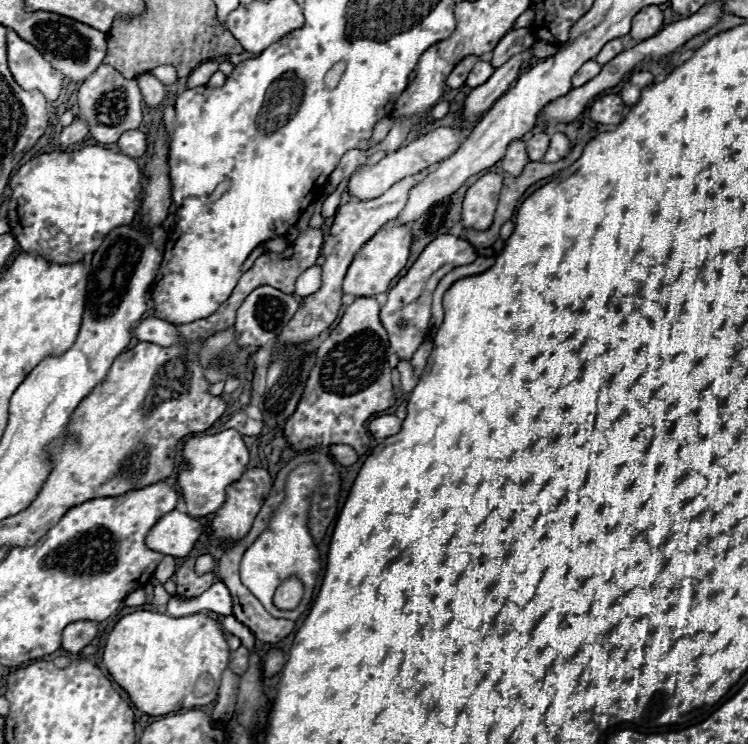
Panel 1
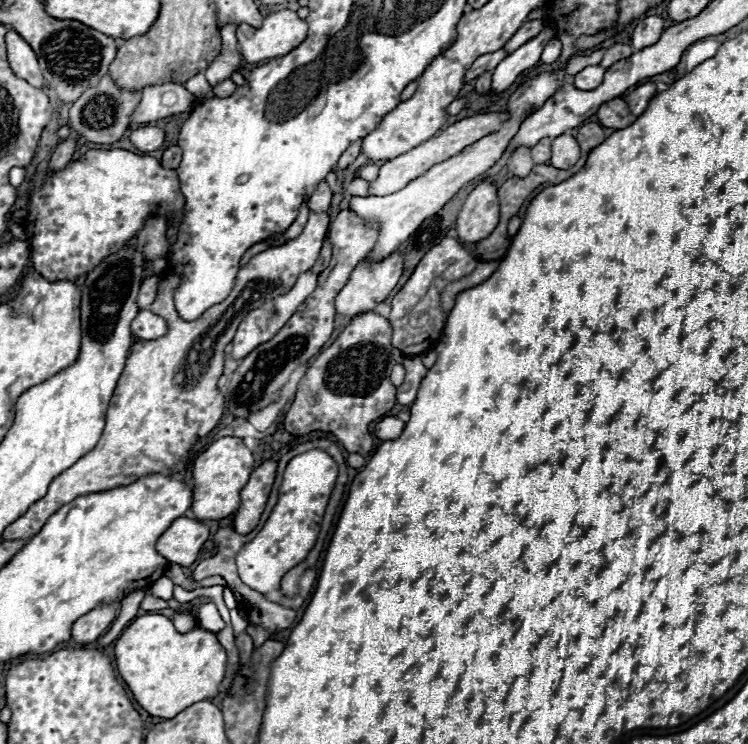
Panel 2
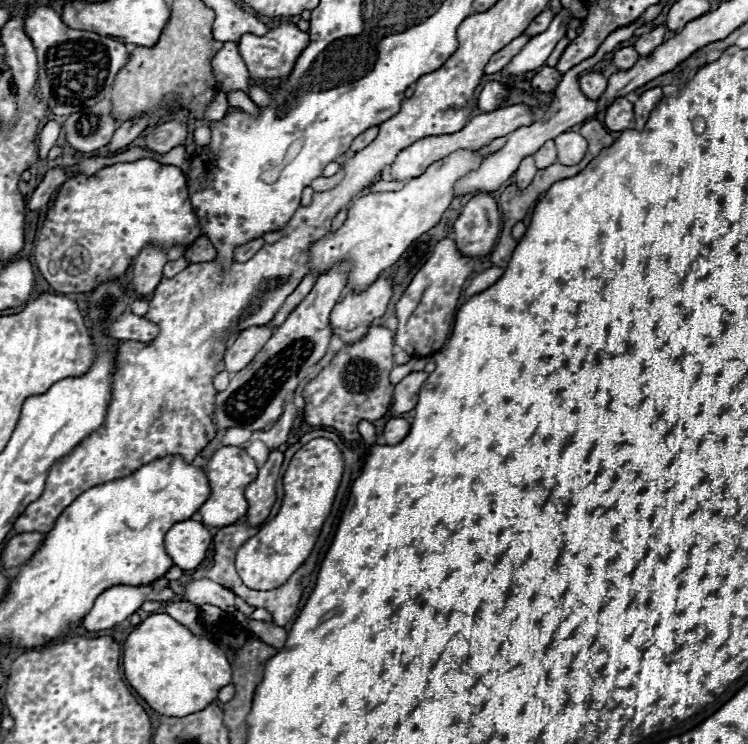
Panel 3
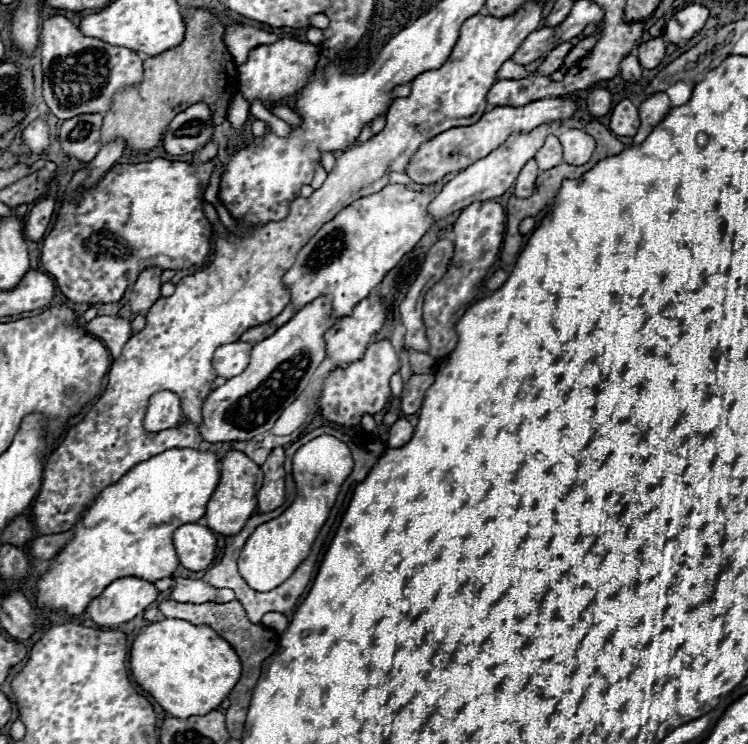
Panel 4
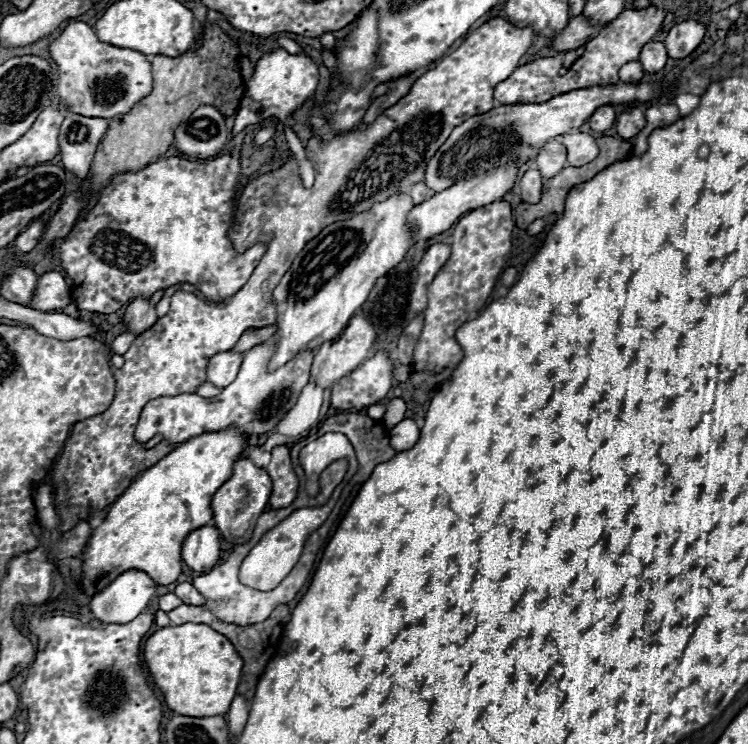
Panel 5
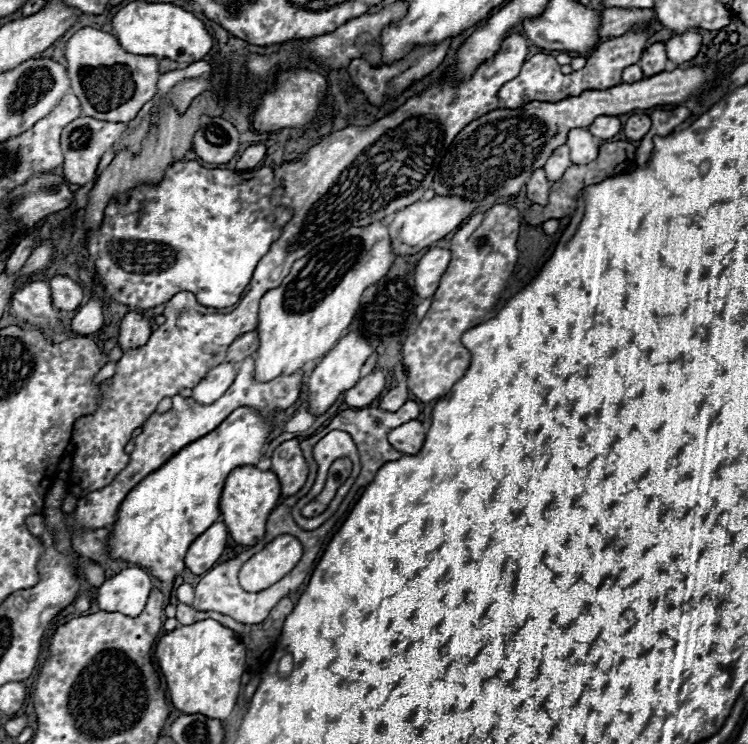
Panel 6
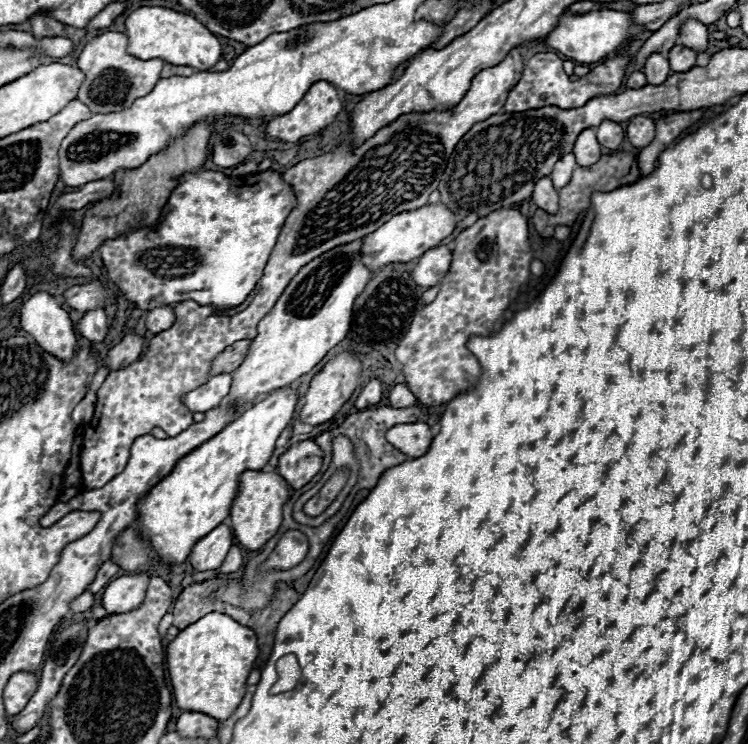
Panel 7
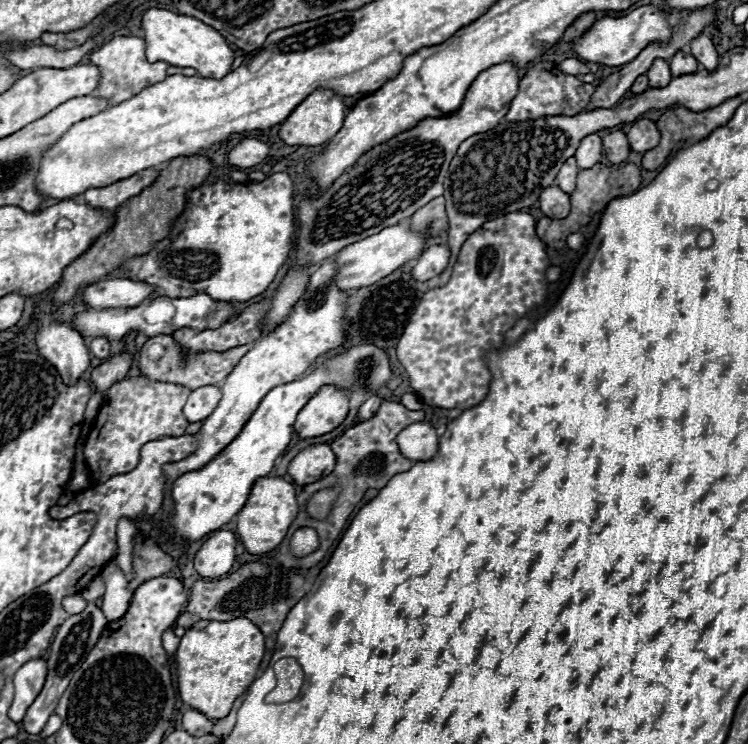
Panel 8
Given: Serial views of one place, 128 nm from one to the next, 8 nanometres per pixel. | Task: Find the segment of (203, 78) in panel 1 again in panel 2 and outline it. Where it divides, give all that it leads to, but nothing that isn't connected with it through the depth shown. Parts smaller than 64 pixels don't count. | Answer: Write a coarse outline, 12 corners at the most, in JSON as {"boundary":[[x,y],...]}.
{"boundary":[[224,24],[224,48],[206,68],[206,80],[214,86],[238,70],[236,26]]}

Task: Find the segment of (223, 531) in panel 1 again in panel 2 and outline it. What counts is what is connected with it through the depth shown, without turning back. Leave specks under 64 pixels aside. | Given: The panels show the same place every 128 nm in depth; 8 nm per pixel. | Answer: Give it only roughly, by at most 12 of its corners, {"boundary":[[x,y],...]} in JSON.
{"boundary":[[262,462],[240,490],[232,518],[238,534],[258,526],[276,476],[276,462]]}

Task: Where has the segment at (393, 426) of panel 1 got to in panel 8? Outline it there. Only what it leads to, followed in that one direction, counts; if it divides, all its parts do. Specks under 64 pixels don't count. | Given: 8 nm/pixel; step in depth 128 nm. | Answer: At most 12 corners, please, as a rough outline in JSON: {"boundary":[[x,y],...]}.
{"boundary":[[430,422],[410,424],[396,436],[400,452],[416,462],[438,452]]}

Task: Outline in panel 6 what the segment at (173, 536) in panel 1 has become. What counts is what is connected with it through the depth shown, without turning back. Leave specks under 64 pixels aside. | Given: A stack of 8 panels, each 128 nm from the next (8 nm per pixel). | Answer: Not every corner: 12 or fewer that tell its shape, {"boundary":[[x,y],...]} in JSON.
{"boundary":[[212,524],[190,544],[186,568],[208,572],[218,562],[226,526]]}

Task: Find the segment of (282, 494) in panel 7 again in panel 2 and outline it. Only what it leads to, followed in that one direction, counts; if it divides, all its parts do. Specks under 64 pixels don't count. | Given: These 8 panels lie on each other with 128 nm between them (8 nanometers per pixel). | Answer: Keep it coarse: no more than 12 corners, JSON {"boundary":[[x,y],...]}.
{"boundary":[[238,436],[218,438],[192,466],[196,520],[240,506],[254,456]]}

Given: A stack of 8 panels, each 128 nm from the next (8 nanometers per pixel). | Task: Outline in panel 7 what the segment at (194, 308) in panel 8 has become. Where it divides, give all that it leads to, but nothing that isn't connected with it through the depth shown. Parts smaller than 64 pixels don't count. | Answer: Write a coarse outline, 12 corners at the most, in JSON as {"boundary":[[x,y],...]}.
{"boundary":[[172,306],[148,310],[150,332],[168,330],[174,324]]}

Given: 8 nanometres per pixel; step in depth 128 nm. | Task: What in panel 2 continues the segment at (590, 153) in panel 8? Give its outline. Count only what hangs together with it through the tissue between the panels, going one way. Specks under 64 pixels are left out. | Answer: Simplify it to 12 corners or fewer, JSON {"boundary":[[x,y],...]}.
{"boundary":[[570,134],[552,140],[554,168],[576,164],[580,146]]}

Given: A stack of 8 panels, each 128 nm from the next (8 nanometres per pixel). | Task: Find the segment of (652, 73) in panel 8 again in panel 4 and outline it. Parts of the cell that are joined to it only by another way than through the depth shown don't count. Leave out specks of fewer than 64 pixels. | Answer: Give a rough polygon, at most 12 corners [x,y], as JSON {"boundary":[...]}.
{"boundary":[[658,36],[638,46],[642,68],[656,68],[666,42]]}

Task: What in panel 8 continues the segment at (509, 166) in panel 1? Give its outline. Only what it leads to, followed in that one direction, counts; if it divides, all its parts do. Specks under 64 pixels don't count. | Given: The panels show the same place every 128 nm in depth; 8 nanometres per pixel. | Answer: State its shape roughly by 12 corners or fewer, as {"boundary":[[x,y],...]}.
{"boundary":[[544,188],[538,202],[544,216],[568,216],[568,194]]}

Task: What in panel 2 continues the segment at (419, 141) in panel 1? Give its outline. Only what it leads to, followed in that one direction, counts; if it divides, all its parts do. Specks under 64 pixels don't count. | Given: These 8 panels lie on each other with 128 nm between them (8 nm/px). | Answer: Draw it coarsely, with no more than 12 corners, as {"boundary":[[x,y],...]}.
{"boundary":[[504,112],[478,114],[384,162],[372,196],[398,192],[468,144],[494,132]]}

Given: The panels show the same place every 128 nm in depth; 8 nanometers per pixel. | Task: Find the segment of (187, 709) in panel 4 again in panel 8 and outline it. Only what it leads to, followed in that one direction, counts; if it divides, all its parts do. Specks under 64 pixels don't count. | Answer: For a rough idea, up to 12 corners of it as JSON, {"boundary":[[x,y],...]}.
{"boundary":[[248,618],[190,628],[176,650],[184,704],[222,719],[264,656]]}

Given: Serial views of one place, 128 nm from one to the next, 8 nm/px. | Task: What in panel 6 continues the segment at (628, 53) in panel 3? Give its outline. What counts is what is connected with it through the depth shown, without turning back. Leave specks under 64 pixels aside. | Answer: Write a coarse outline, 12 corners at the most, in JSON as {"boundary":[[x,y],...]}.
{"boundary":[[638,64],[624,68],[622,82],[638,82],[644,78]]}

